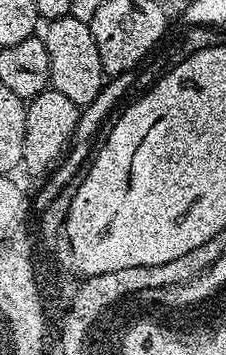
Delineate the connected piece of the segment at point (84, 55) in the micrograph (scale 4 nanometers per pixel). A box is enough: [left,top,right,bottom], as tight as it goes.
[43,17,105,109]

